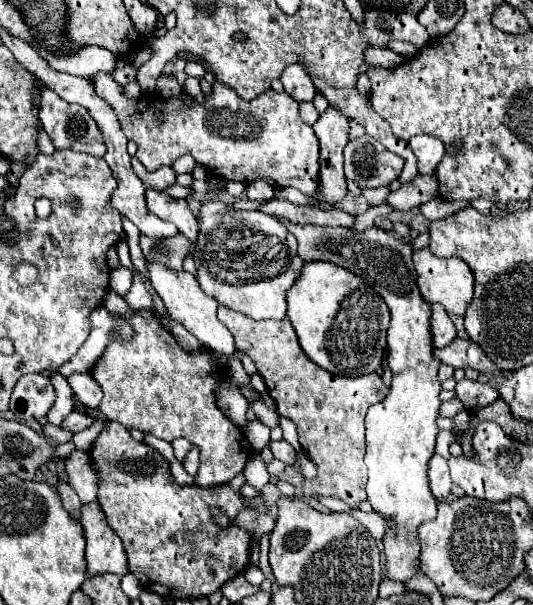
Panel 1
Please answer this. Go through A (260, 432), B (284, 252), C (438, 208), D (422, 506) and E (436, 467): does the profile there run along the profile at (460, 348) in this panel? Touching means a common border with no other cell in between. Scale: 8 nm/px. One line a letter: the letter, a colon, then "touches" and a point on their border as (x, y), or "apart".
A: apart
B: apart
C: apart
D: touches (436, 356)
E: apart

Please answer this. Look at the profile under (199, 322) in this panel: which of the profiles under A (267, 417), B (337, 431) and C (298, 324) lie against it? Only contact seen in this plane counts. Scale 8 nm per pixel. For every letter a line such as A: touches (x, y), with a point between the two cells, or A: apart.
A: apart
B: touches (225, 326)
C: apart

